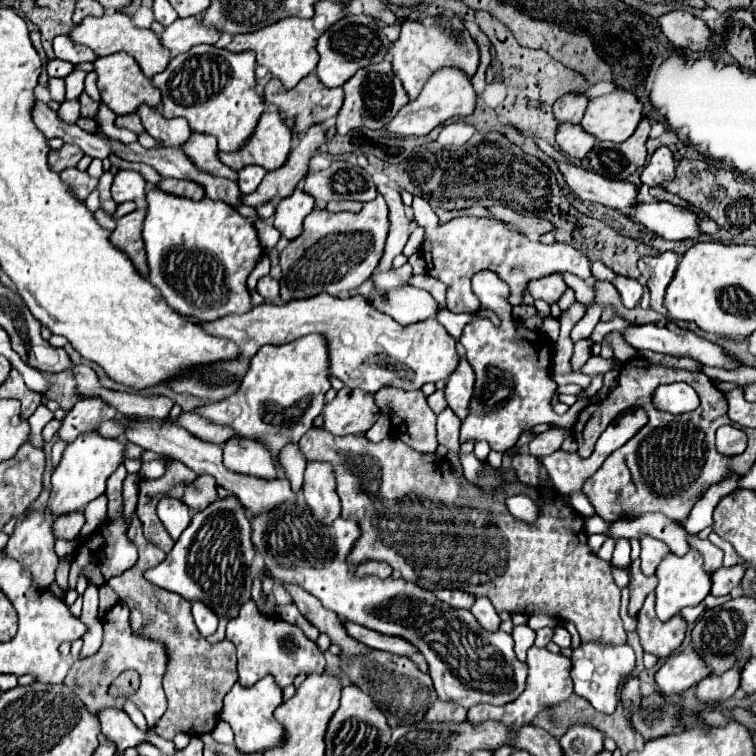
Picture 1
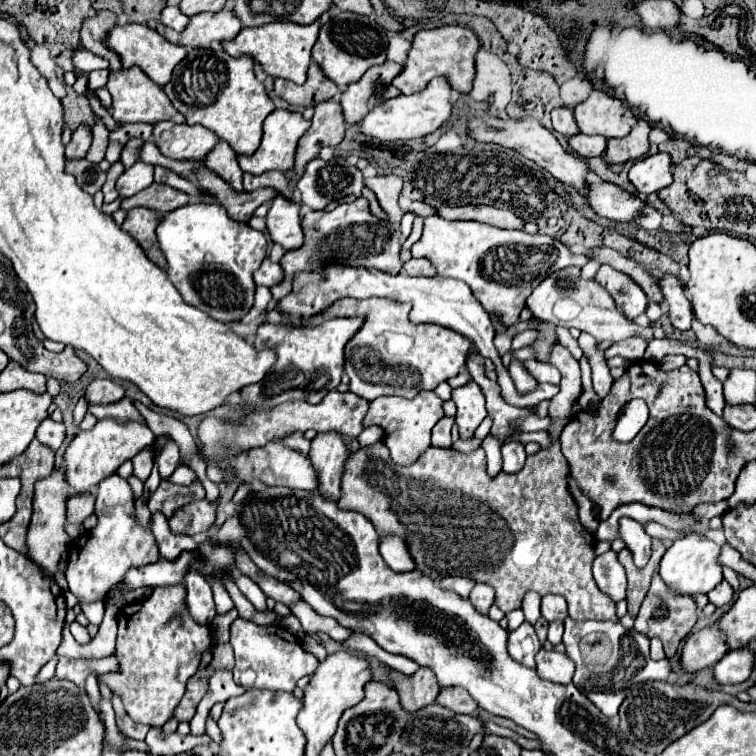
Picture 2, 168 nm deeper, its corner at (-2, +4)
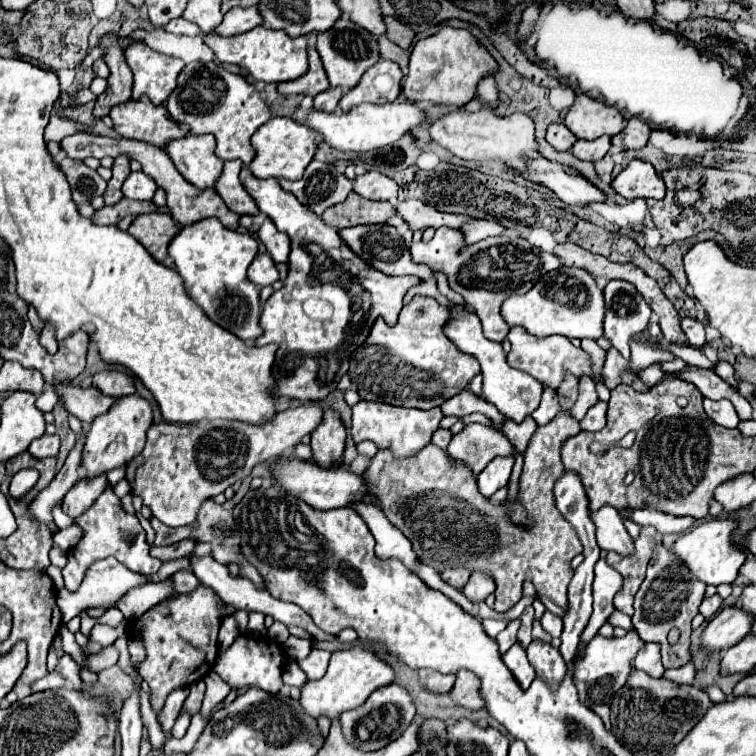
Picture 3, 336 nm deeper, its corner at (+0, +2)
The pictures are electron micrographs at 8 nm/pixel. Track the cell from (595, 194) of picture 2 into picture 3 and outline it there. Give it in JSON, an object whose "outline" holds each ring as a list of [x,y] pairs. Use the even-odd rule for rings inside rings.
{"outline":[[[544,157],[530,159],[530,163],[526,163],[526,169],[522,169],[520,173],[530,181],[550,187],[566,205],[588,207],[590,203],[606,203],[608,199],[604,191],[594,187],[594,183],[582,177],[576,169],[552,163]]]}

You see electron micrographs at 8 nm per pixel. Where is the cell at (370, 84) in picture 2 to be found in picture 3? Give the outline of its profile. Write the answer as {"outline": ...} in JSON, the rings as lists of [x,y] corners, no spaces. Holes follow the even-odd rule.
{"outline":[[[378,61],[360,79],[360,83],[350,89],[340,99],[340,109],[350,111],[360,103],[390,103],[400,95],[402,71],[392,61]]]}

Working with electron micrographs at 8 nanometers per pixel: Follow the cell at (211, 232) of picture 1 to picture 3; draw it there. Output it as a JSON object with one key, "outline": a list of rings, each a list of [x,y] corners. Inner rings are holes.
{"outline":[[[208,217],[208,219],[202,219],[198,223],[180,227],[180,231],[172,237],[172,241],[168,245],[168,255],[174,259],[176,271],[184,279],[184,289],[186,289],[188,297],[192,301],[196,301],[202,307],[202,311],[214,323],[218,323],[220,327],[224,327],[230,333],[238,335],[242,341],[256,339],[258,335],[262,335],[262,329],[258,325],[258,319],[260,319],[260,299],[258,299],[258,293],[260,293],[260,289],[254,283],[250,283],[248,277],[246,277],[246,269],[254,261],[256,253],[258,253],[258,241],[250,233],[230,231],[214,217]]]}

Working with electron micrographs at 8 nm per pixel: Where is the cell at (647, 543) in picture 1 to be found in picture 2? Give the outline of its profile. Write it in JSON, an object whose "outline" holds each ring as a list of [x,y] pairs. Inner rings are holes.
{"outline":[[[620,517],[618,521],[618,539],[626,545],[626,549],[630,549],[636,567],[644,567],[650,559],[650,543],[652,539],[644,533],[642,525],[634,519],[628,517]]]}

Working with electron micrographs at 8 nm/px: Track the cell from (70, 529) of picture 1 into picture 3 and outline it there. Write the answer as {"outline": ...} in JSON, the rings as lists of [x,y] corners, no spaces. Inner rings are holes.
{"outline":[[[100,475],[98,479],[92,479],[92,483],[84,483],[84,479],[80,479],[72,491],[64,497],[62,501],[62,511],[72,517],[72,519],[78,519],[80,515],[84,515],[92,505],[94,501],[98,499],[98,495],[106,489],[108,481],[106,481],[106,475]]]}

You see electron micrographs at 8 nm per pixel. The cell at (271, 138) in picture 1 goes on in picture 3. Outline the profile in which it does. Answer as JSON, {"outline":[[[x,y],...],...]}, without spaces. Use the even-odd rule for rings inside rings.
{"outline":[[[272,117],[268,123],[258,127],[258,131],[252,135],[252,147],[256,151],[256,157],[252,159],[248,169],[254,177],[300,179],[302,171],[306,169],[306,163],[312,161],[312,155],[316,151],[316,131],[296,123],[290,117]]]}

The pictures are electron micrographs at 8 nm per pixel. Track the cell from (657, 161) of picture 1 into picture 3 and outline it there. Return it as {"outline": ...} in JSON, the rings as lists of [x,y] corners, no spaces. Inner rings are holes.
{"outline":[[[640,159],[630,161],[628,167],[618,177],[614,177],[612,187],[626,199],[636,199],[636,197],[662,199],[666,193],[666,185],[662,177],[656,173],[656,169]]]}

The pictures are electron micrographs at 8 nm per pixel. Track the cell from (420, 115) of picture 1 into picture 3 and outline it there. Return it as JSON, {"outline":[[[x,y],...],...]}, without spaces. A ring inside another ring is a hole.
{"outline":[[[362,103],[348,113],[322,113],[322,111],[310,111],[308,125],[316,131],[322,131],[324,141],[338,149],[338,151],[370,151],[378,147],[386,147],[396,143],[402,135],[412,131],[414,127],[420,127],[426,121],[426,113],[418,107],[418,103],[384,103],[384,105],[372,105]]]}

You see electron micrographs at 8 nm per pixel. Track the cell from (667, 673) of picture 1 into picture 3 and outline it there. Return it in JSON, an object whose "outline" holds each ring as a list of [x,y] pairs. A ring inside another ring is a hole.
{"outline":[[[740,605],[722,609],[716,617],[712,617],[702,631],[702,645],[706,651],[724,651],[738,641],[742,641],[750,633],[752,615],[740,609]]]}

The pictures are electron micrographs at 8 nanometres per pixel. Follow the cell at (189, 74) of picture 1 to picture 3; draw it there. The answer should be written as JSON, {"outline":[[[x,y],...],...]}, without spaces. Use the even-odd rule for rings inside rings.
{"outline":[[[216,63],[186,65],[178,75],[178,87],[166,101],[166,109],[174,121],[190,125],[192,135],[212,133],[216,137],[216,155],[220,159],[242,159],[244,165],[254,159],[254,149],[250,145],[252,133],[272,117],[266,101],[246,77],[230,73]]]}

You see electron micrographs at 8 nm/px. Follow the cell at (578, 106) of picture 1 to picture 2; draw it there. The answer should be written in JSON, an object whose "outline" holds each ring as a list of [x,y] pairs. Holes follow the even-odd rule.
{"outline":[[[558,107],[552,111],[552,127],[556,133],[564,135],[564,137],[572,137],[578,133],[578,127],[576,127],[576,121],[574,121],[574,115],[572,115],[572,109],[568,107]]]}

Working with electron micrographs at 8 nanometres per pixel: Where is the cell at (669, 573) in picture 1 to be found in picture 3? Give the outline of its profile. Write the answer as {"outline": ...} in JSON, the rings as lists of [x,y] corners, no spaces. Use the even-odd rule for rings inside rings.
{"outline":[[[712,519],[706,521],[698,527],[694,527],[692,531],[684,533],[682,537],[678,537],[678,541],[674,543],[672,551],[674,555],[688,567],[688,571],[700,579],[706,585],[720,585],[720,583],[734,583],[740,565],[744,563],[746,555],[736,547],[736,543],[732,541],[730,533],[734,529],[734,521],[728,519]]]}

